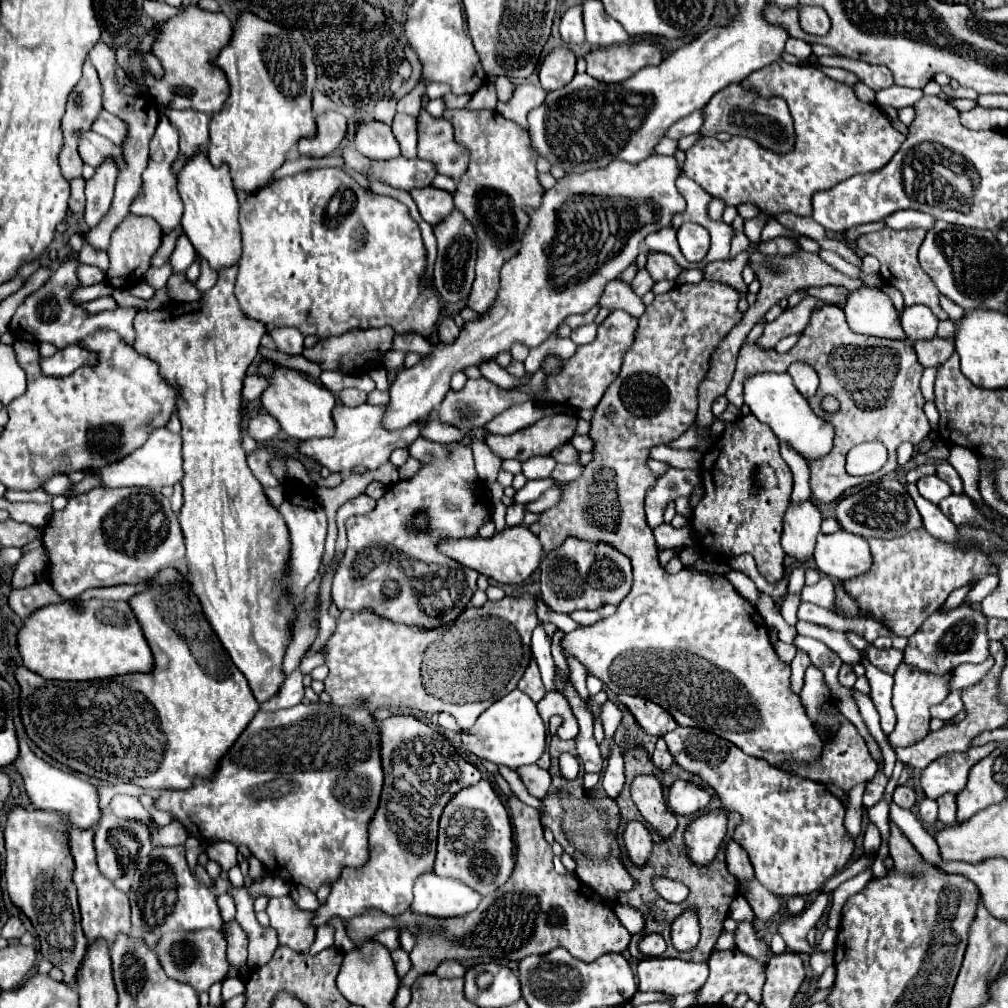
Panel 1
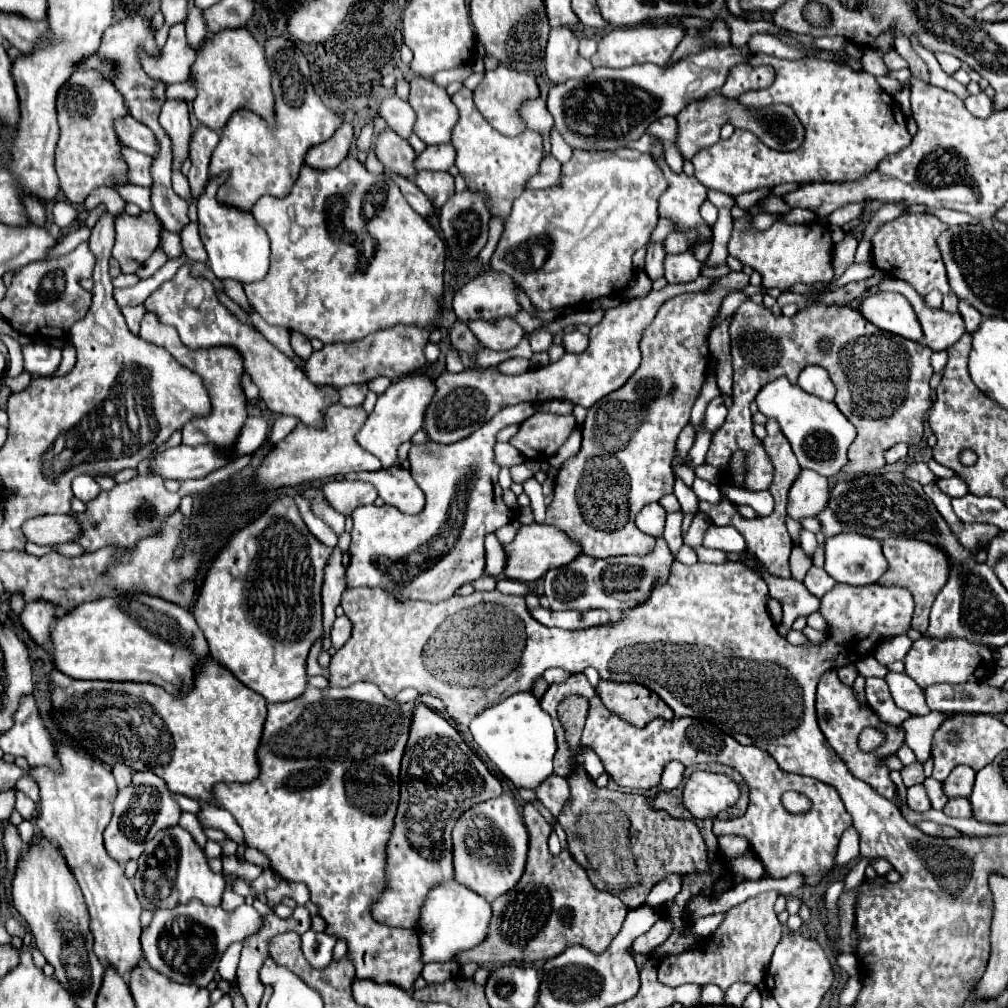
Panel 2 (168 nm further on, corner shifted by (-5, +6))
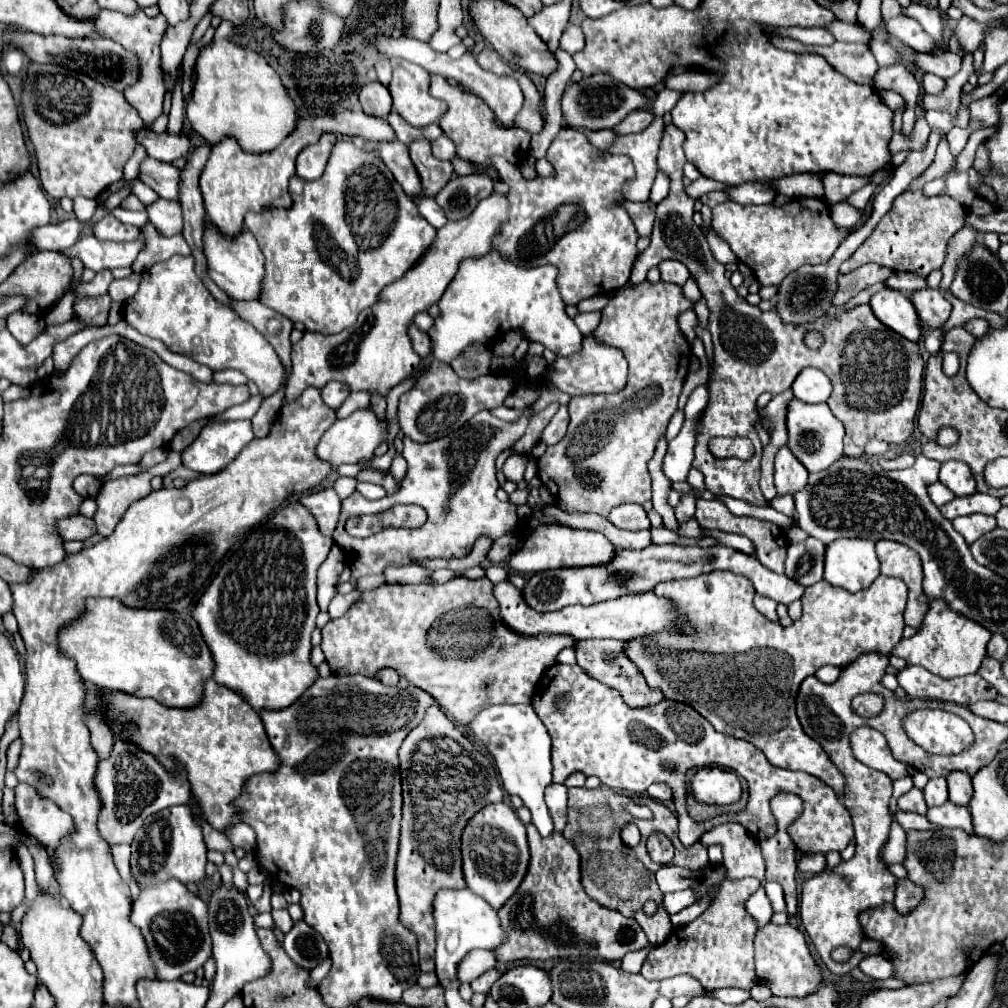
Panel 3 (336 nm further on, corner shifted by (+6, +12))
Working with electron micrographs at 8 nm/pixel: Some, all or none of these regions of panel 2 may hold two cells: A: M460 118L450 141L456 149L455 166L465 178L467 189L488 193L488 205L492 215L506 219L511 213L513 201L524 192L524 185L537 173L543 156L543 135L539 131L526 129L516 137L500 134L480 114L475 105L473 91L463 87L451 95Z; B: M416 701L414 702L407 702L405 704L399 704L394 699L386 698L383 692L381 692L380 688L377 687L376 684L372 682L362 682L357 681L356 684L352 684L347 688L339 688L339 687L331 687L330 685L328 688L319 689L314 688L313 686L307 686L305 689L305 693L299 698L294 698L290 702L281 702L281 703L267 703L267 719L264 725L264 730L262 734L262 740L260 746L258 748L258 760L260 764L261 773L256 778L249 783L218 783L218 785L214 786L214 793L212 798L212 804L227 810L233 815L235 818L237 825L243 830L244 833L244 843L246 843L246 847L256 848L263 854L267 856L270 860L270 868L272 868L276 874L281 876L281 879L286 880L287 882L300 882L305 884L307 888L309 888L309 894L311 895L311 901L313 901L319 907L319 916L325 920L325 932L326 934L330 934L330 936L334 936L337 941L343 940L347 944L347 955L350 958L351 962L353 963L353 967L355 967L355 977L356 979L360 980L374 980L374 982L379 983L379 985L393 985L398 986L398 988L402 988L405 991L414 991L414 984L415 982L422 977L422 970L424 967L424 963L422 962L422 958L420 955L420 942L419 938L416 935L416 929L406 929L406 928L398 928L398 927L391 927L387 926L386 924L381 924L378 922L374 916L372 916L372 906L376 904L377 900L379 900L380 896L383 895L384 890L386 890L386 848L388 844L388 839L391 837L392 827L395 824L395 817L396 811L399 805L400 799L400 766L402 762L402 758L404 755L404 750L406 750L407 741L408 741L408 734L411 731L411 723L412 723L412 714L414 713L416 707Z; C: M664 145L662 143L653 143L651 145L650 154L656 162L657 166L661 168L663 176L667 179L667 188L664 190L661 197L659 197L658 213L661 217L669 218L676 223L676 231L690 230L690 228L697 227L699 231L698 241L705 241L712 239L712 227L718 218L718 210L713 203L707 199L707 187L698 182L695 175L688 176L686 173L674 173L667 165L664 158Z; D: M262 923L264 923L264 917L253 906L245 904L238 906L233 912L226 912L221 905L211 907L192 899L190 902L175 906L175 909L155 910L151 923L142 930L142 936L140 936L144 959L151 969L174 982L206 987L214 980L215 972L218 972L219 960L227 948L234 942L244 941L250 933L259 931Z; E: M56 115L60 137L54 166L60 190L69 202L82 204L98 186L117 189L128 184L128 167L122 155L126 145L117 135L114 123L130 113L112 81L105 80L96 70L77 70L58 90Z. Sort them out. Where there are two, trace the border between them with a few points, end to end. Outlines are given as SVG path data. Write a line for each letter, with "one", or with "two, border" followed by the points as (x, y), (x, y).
A: one
B: one
C: two, border (706, 200), (700, 206), (699, 215), (711, 227)
D: one
E: one

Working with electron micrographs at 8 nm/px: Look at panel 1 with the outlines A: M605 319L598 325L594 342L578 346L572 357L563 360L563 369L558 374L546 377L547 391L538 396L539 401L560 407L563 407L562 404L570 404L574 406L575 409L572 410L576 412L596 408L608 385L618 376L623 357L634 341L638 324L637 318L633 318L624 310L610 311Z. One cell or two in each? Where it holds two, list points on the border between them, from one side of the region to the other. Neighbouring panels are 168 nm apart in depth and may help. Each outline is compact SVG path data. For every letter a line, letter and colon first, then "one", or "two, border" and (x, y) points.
A: one

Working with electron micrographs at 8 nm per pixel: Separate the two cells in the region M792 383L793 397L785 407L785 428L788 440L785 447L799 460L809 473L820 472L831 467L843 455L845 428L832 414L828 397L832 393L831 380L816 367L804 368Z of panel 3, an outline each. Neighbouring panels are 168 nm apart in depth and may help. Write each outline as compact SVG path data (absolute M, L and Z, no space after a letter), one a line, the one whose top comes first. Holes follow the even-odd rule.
M816 367L804 368L792 383L793 397L809 404L827 402L832 393L831 380Z
M792 397L785 407L785 428L788 435L785 447L809 473L827 470L836 460L842 458L845 428L835 414L832 414L827 402L809 404Z

